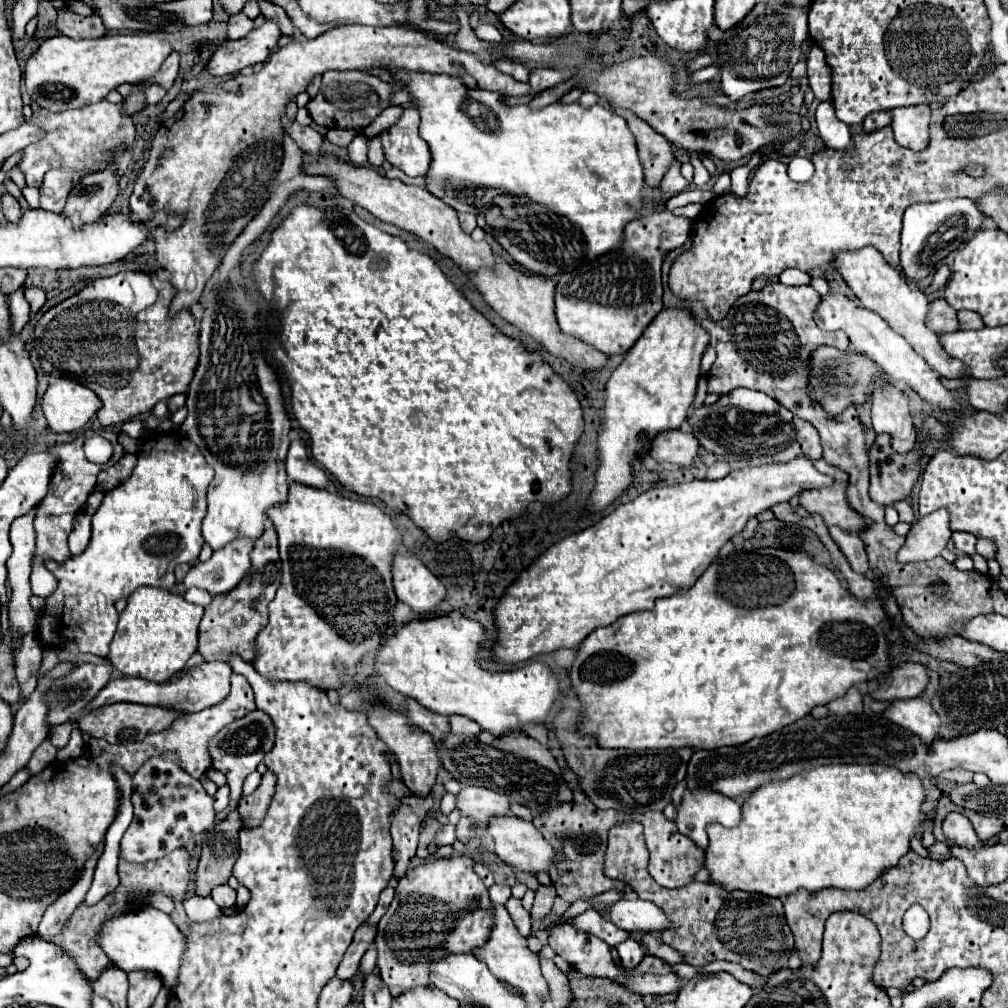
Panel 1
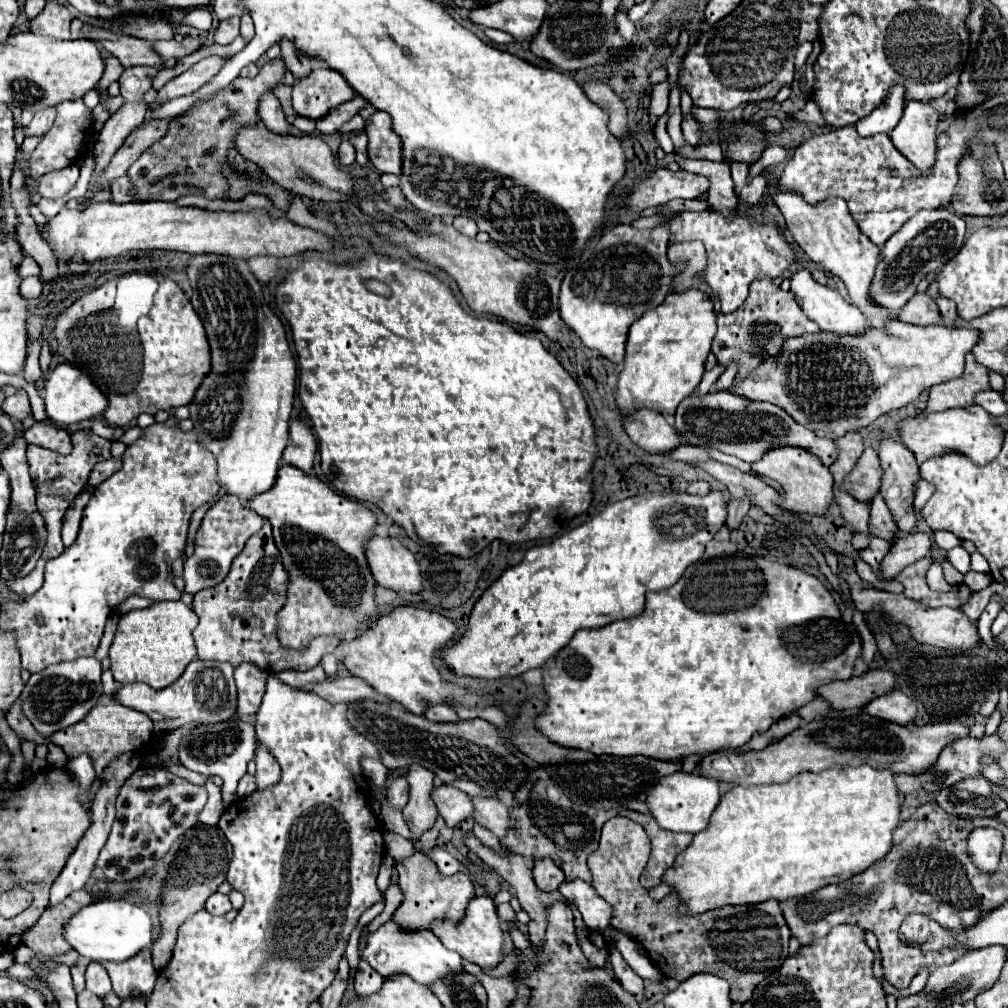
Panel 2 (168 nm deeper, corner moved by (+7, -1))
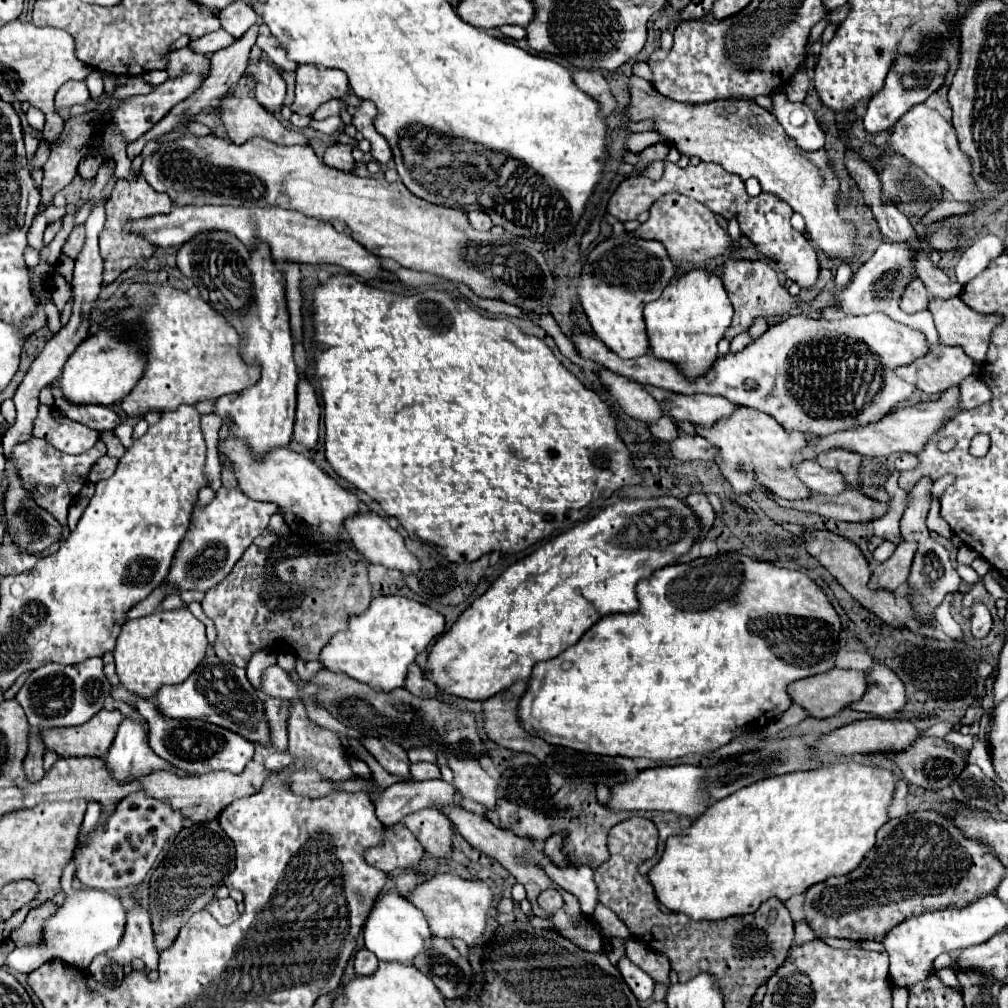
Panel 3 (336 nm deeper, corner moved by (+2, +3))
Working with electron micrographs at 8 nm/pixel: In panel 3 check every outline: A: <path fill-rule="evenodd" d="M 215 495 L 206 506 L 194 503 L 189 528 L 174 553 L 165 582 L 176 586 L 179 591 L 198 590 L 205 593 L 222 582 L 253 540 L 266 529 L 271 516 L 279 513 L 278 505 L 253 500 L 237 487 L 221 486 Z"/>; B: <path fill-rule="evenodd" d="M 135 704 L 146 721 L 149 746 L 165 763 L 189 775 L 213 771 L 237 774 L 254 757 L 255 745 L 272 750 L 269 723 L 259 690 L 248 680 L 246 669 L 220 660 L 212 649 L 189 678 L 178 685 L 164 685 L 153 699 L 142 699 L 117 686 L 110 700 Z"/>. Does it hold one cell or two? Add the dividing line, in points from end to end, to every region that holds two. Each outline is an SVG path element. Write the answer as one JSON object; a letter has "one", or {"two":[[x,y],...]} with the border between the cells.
{"A":"one","B":{"two":[[153,699],[155,706],[168,717],[203,719],[237,732],[254,745]]}}

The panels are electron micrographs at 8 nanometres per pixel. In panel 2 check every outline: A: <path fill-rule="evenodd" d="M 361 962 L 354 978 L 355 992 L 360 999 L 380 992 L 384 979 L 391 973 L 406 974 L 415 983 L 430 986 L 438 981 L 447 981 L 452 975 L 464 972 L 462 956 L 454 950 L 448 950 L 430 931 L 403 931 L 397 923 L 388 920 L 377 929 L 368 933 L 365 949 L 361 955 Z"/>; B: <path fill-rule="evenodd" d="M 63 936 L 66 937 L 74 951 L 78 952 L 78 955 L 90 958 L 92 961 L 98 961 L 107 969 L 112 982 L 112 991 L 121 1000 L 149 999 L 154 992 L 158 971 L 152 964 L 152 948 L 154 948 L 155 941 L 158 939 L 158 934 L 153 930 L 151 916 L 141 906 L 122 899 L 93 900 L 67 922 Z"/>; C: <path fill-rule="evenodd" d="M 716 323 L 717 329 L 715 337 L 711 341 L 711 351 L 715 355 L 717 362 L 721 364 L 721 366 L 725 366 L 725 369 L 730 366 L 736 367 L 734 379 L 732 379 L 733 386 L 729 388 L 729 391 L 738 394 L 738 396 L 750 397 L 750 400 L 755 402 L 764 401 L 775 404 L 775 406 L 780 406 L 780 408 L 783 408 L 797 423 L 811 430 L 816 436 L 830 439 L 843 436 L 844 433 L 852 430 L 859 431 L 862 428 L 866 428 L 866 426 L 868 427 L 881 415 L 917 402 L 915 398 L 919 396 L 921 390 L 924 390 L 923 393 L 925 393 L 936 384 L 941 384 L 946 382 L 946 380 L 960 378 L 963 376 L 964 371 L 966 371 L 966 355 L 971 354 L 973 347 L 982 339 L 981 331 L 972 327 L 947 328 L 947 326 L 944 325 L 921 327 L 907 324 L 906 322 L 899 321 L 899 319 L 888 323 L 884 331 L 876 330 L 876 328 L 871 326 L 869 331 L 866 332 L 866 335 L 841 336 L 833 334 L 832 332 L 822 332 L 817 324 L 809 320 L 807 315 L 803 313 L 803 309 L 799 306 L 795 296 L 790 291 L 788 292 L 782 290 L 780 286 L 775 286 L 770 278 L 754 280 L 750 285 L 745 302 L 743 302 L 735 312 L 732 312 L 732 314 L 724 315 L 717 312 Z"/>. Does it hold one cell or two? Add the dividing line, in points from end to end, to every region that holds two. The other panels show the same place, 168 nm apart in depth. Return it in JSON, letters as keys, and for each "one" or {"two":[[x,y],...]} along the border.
{"A":{"two":[[362,959],[373,968],[384,977]]},"B":{"two":[[151,951],[142,950],[121,962],[112,960],[102,960],[100,962]]},"C":{"two":[[820,332],[789,338],[782,345],[776,358],[767,359],[741,383],[733,386]]}}

